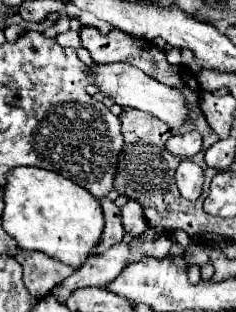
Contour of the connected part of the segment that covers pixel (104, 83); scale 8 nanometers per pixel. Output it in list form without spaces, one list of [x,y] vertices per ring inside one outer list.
[[[101,64],[97,68],[91,68],[91,72],[95,74],[95,84],[101,88],[101,92],[109,98],[115,100],[115,104],[123,106],[123,108],[135,108],[135,110],[143,110],[159,120],[163,120],[165,124],[169,124],[173,130],[183,128],[189,120],[191,120],[191,108],[185,100],[185,96],[169,86],[163,86],[161,82],[153,80],[151,76],[147,76],[145,72],[141,72],[139,68],[131,66],[131,64]]]

